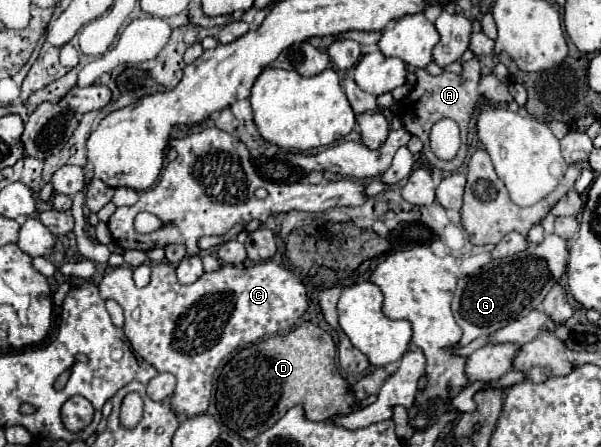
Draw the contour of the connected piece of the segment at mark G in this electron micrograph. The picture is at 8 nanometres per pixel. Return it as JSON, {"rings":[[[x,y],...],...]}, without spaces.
{"rings":[[[546,235],[540,245],[530,245],[526,251],[504,259],[492,259],[476,275],[462,277],[454,291],[452,313],[464,335],[460,345],[468,345],[478,337],[488,337],[504,325],[516,321],[524,313],[536,309],[552,285],[562,277],[568,263],[568,245],[558,235]]]}

